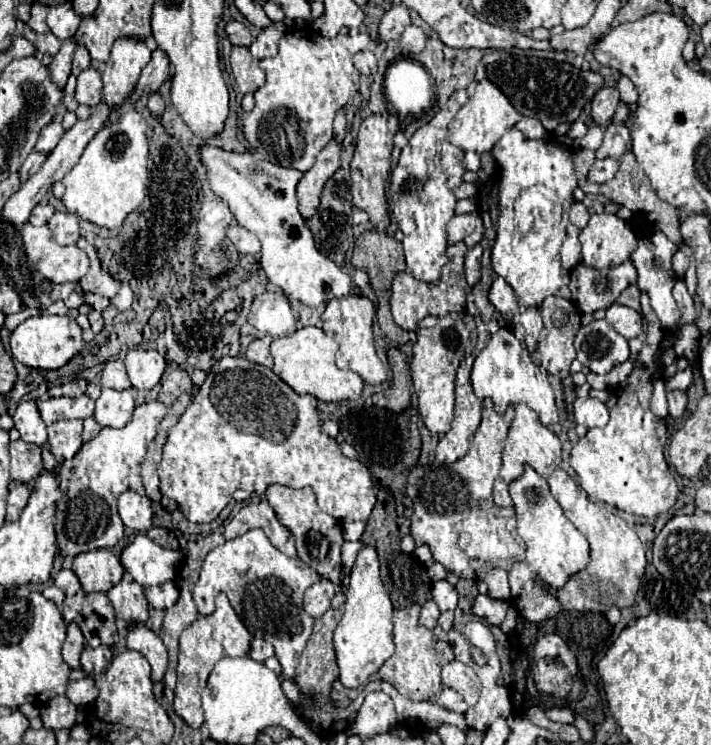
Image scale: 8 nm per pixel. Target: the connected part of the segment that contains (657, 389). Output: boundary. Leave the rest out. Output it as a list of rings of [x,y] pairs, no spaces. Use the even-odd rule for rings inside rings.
[[[656,379],[654,383],[654,393],[652,393],[652,399],[650,399],[650,409],[654,415],[666,419],[668,417],[668,403],[666,403],[666,387],[664,387],[664,381],[662,379]]]

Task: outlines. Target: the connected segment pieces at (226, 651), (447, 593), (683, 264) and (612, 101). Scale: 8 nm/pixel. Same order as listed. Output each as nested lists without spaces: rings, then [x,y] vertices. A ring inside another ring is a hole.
[[[226,593],[216,597],[216,611],[206,617],[198,617],[188,629],[180,635],[180,653],[178,653],[178,683],[174,697],[174,711],[180,715],[192,729],[200,729],[204,723],[204,711],[200,703],[200,673],[210,673],[214,663],[222,657],[244,657],[250,649],[250,633],[228,603]]]
[[[436,581],[434,589],[432,589],[432,599],[440,607],[440,611],[448,611],[448,609],[454,611],[456,603],[458,603],[458,591],[448,581]]]
[[[678,249],[676,255],[672,257],[672,269],[674,269],[674,273],[676,273],[678,279],[682,279],[684,273],[686,273],[686,269],[688,269],[688,257],[686,257],[680,249]]]
[[[602,87],[594,99],[592,99],[592,119],[594,123],[598,125],[606,125],[612,121],[614,117],[614,111],[620,103],[620,95],[618,95],[618,89],[614,87]]]

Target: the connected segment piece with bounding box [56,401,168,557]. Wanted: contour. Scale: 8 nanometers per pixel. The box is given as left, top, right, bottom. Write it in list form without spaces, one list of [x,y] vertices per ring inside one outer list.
[[[160,401],[144,403],[134,409],[132,421],[122,429],[102,427],[100,433],[82,445],[72,463],[64,463],[58,471],[62,499],[56,509],[56,543],[62,557],[76,557],[86,551],[114,547],[122,535],[124,525],[118,517],[116,501],[128,491],[142,491],[140,463],[146,455],[146,445],[156,437],[158,423],[168,413]]]

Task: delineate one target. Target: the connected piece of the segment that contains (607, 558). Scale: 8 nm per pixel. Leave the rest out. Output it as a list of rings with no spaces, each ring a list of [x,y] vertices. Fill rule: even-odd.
[[[556,469],[548,477],[548,485],[556,501],[560,503],[564,515],[586,535],[590,543],[590,563],[584,571],[578,571],[570,575],[566,585],[562,589],[550,589],[544,585],[540,577],[536,577],[536,583],[546,591],[554,593],[556,599],[562,603],[562,609],[576,609],[576,611],[608,611],[610,607],[630,607],[634,603],[636,591],[640,587],[640,579],[646,569],[646,557],[644,547],[632,527],[626,525],[622,517],[616,517],[610,513],[602,503],[592,503],[586,495],[586,491],[564,471]]]

